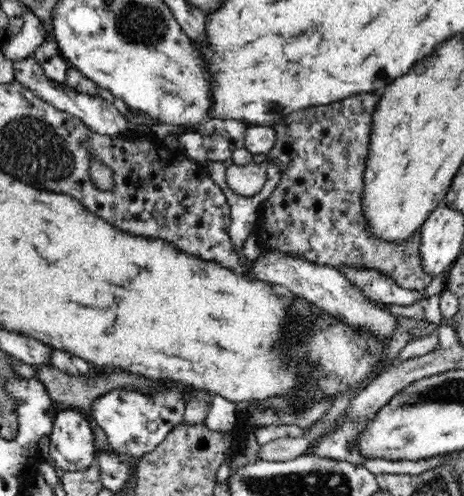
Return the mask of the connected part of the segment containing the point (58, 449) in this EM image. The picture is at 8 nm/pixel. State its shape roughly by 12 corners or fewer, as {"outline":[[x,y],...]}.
{"outline":[[59,407],[49,461],[59,473],[85,471],[96,458],[87,417]]}

